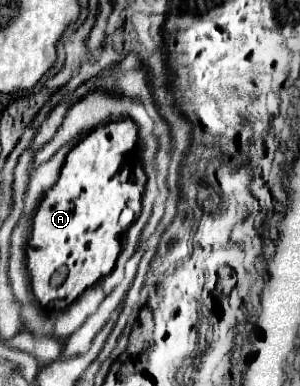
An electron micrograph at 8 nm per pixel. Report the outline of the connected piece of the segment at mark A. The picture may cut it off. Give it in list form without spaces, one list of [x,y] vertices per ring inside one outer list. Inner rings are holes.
[[[125,119],[93,129],[67,153],[57,183],[43,195],[25,249],[31,291],[43,309],[65,309],[85,289],[113,271],[123,239],[119,215],[129,207],[135,217],[139,217],[141,195],[147,179],[141,163],[133,159],[135,145],[137,127],[133,121]],[[61,265],[69,267],[69,275],[59,289],[53,289],[49,279]]]

